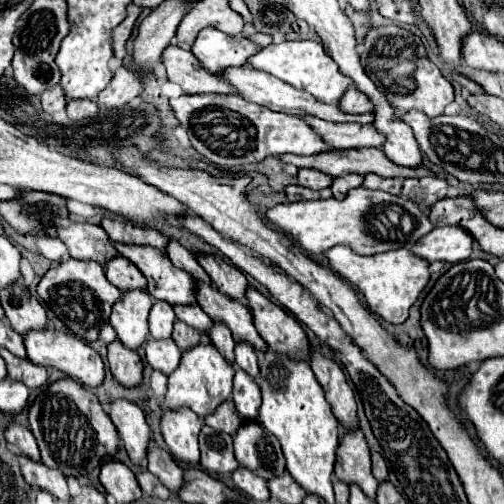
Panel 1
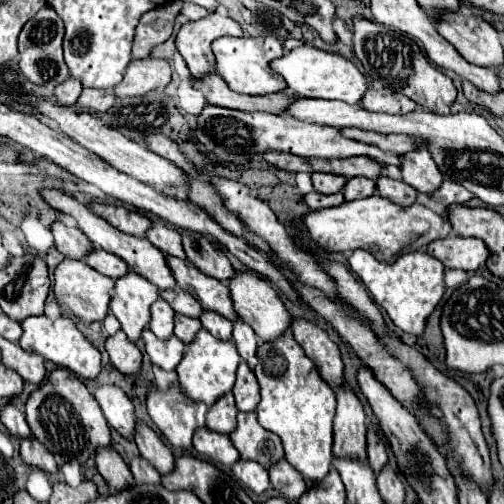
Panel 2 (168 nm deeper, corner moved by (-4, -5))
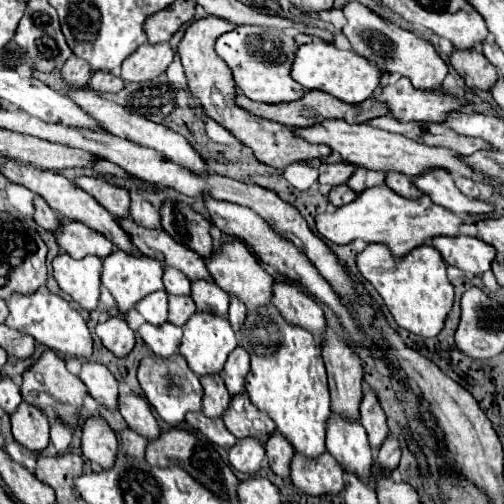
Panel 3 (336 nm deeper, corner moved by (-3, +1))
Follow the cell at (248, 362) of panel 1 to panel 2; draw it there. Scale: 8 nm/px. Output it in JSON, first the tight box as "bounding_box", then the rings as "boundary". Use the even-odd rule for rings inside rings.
{"bounding_box":[233,320,257,370],"boundary":[[[237,320],[233,324],[233,342],[237,346],[239,356],[249,364],[249,368],[253,370],[257,366],[257,336],[251,330],[251,326],[247,326],[245,322]]]}

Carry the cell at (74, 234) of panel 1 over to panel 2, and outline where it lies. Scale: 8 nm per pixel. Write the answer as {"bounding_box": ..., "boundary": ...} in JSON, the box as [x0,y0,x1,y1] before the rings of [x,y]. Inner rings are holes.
{"bounding_box":[51,222,93,260],"boundary":[[[55,222],[51,226],[53,230],[53,238],[57,244],[57,250],[67,256],[67,258],[75,258],[75,260],[83,260],[89,252],[93,252],[91,240],[79,230],[79,228],[69,228],[61,222]]]}

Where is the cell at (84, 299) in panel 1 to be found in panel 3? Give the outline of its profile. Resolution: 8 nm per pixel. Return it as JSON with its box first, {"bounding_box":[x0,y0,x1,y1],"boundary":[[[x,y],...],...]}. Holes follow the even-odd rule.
{"bounding_box":[52,254,102,312],"boundary":[[[58,254],[52,260],[54,278],[58,286],[84,310],[92,312],[100,300],[102,260],[98,256],[84,256],[74,260],[68,254]]]}

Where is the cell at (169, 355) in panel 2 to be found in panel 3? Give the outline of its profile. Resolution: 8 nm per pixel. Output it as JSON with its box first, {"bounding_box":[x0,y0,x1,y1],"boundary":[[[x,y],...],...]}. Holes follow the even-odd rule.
{"bounding_box":[138,322,182,358],"boundary":[[[144,322],[138,328],[138,334],[148,344],[148,348],[160,358],[172,356],[178,350],[178,344],[182,340],[182,328],[170,322],[164,322],[162,326],[152,326]]]}

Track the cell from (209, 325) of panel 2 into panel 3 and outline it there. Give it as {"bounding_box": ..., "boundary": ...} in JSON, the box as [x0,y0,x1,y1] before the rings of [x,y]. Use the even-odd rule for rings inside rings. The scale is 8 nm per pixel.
{"bounding_box":[190,280,230,316],"boundary":[[[194,280],[190,296],[196,302],[198,310],[214,312],[218,316],[226,316],[226,308],[228,308],[230,296],[226,292],[222,292],[222,288],[218,288],[214,282]]]}

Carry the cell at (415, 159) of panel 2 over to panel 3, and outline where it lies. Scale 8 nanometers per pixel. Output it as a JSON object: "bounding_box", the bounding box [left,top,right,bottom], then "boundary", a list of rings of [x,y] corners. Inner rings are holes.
{"bounding_box":[414,172,494,216],"boundary":[[[428,172],[426,176],[414,180],[414,184],[422,188],[422,192],[428,194],[436,204],[456,212],[458,216],[484,216],[494,212],[494,206],[486,204],[484,200],[464,196],[448,172]]]}

